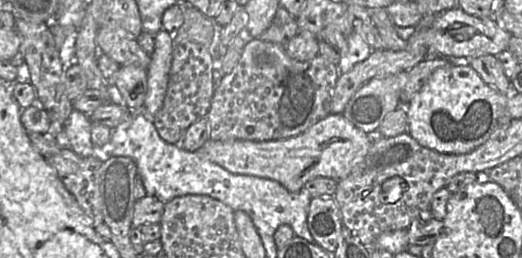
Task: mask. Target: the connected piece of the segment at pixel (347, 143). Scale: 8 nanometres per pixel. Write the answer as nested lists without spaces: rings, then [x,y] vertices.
[[[330,113],[304,132],[287,139],[259,142],[249,140],[215,141],[209,139],[196,152],[202,153],[207,159],[231,173],[272,179],[282,184],[288,191],[295,193],[299,192],[308,181],[316,177],[329,177],[338,181],[346,178],[363,161],[372,142],[373,137],[371,135],[354,126],[343,114]]]

